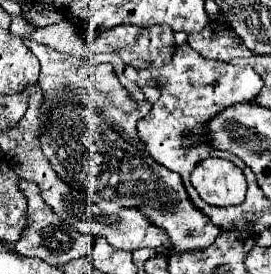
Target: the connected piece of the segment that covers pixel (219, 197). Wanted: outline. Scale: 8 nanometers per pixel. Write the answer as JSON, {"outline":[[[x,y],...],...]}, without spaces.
{"outline":[[[207,158],[191,172],[191,184],[199,196],[213,206],[233,206],[245,200],[245,174],[239,166],[223,158]]]}

